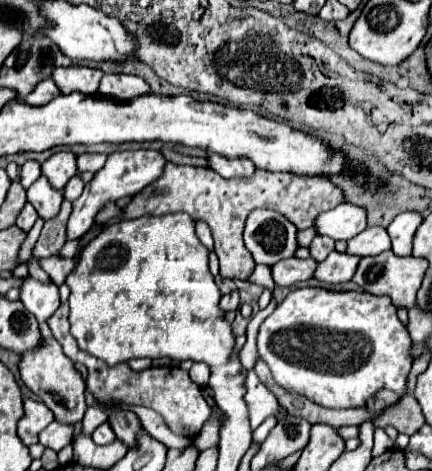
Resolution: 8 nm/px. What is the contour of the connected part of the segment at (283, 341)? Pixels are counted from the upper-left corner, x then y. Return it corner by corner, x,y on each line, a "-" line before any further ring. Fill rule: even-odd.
318,286
296,288
276,306
276,310
262,322
262,326
258,330
258,354
266,360
276,384
284,386
288,392
300,394
300,396
312,400
314,404
320,404
320,406
326,406
326,408
360,408
360,406
366,406
366,402
372,396
376,396
380,390
406,394
408,374
410,374
410,368
412,368
412,340
410,340
408,328
396,316
396,308
394,308
390,296
374,296
370,292
354,292
354,290
336,292
336,290
326,290
326,288
318,288

